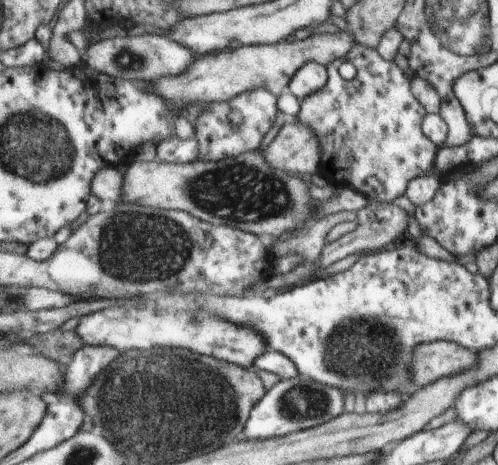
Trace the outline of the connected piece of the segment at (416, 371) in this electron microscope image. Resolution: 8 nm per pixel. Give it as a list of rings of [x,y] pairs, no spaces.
[[[437,340],[416,346],[412,355],[410,380],[426,387],[435,380],[478,366],[478,354],[452,341]]]

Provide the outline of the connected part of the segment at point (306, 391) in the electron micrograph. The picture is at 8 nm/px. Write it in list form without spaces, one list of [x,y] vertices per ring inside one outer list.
[[[302,376],[279,381],[252,407],[244,436],[252,440],[276,438],[321,425],[345,412],[345,396],[339,388]]]

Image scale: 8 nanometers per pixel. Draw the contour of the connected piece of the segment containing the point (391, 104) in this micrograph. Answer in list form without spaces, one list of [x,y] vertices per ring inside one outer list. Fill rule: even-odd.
[[[356,43],[343,59],[335,60],[327,68],[326,84],[301,101],[296,120],[310,127],[319,138],[319,174],[331,185],[350,187],[365,195],[369,200],[391,203],[394,198],[404,195],[412,179],[431,172],[438,157],[439,147],[423,132],[424,108],[411,88],[411,80],[394,61],[384,60],[373,48]],[[344,62],[351,62],[357,70],[353,80],[345,80],[338,73]]]

